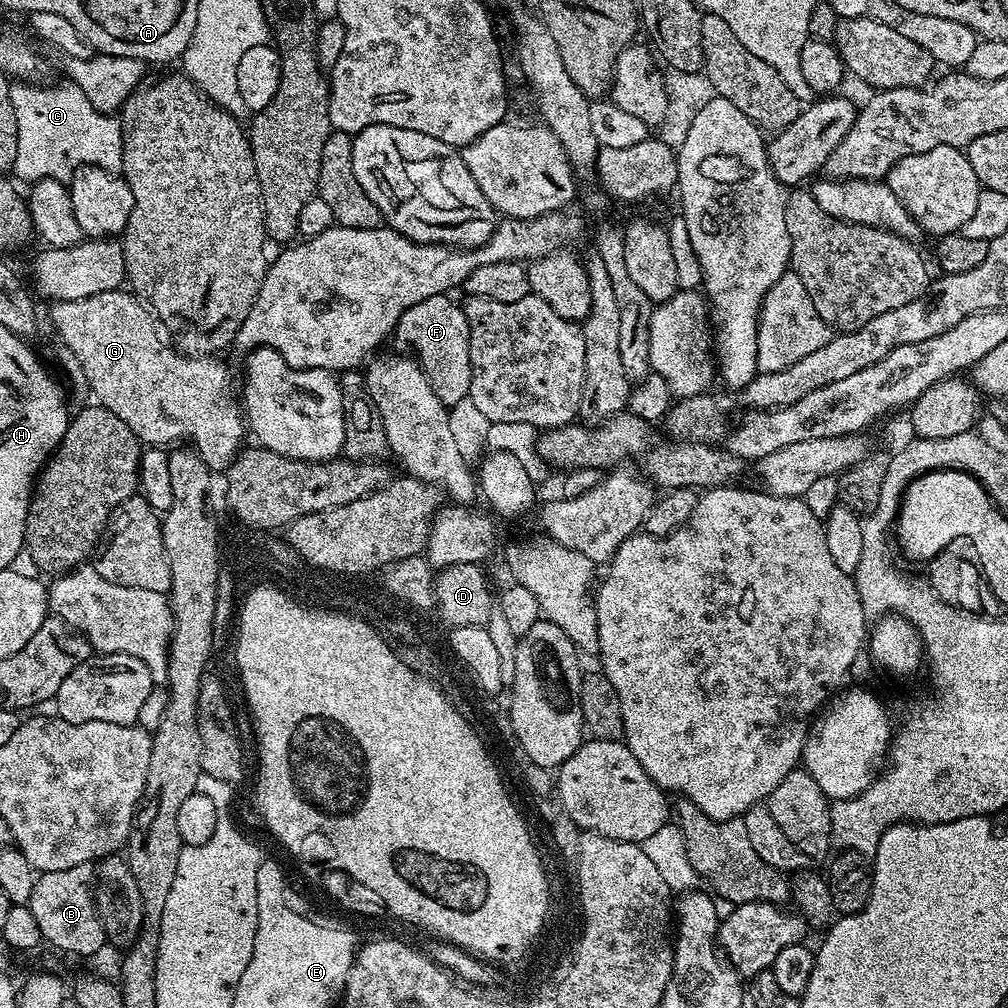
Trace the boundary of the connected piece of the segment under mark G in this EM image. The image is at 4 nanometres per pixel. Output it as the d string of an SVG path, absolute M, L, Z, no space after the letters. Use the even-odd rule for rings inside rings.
M128 290L62 300L53 303L51 308L52 324L60 335L59 339L70 346L74 358L78 358L82 366L83 383L88 384L89 390L100 399L97 400L99 407L110 410L110 414L118 414L118 418L134 430L141 445L172 446L177 442L187 442L213 470L227 469L236 459L245 443L246 420L237 397L236 400L232 397L232 380L228 377L227 366L216 360L220 358L212 354L186 356L169 341L168 345L160 337L161 329L148 305Z

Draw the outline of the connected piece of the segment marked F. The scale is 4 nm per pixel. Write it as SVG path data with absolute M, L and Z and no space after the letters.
M445 294L426 298L426 302L410 306L410 310L401 314L394 329L394 336L413 348L411 351L418 357L434 394L438 394L445 406L451 406L468 396L472 373L470 322L466 322L463 307L459 303L455 304L452 298L451 295Z

